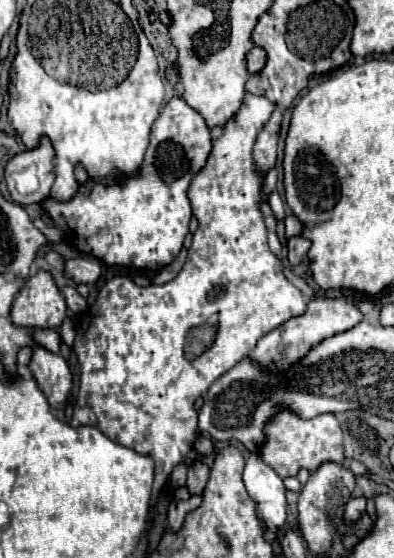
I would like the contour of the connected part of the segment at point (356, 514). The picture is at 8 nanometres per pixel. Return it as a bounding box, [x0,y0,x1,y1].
[345,498,365,524]

